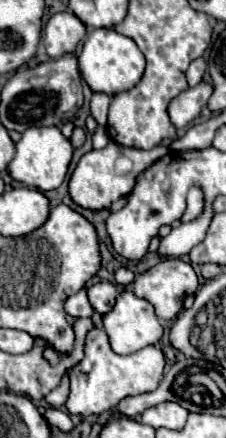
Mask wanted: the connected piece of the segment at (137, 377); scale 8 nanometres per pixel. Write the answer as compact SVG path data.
M94 327L86 335L84 359L70 371L70 395L66 401L66 409L70 411L70 415L82 415L82 417L106 413L124 397L154 391L162 379L164 365L166 359L160 347L150 345L132 355L118 355L110 349L106 331Z

